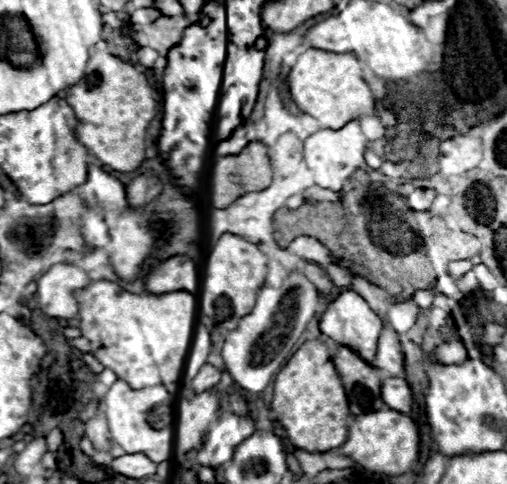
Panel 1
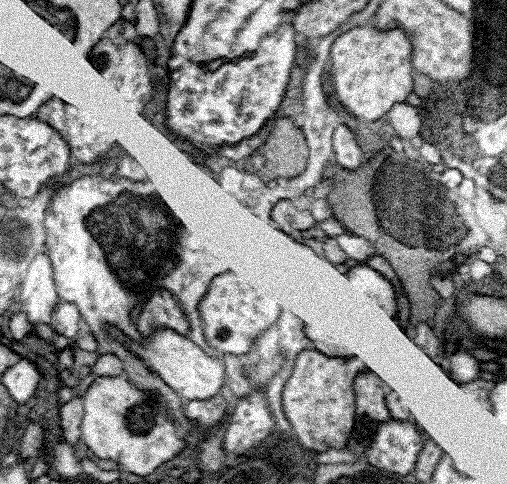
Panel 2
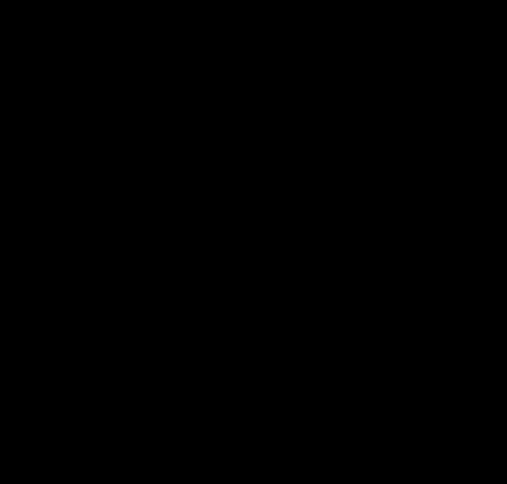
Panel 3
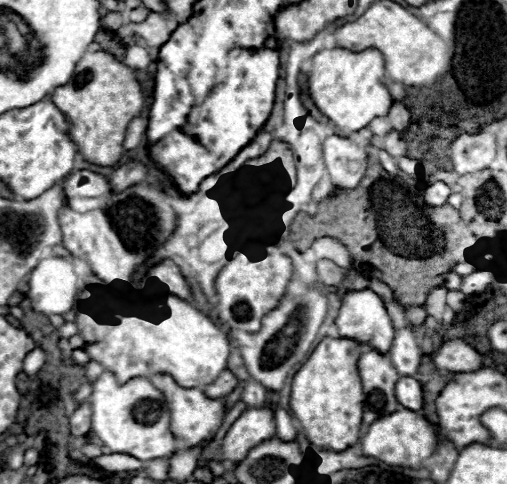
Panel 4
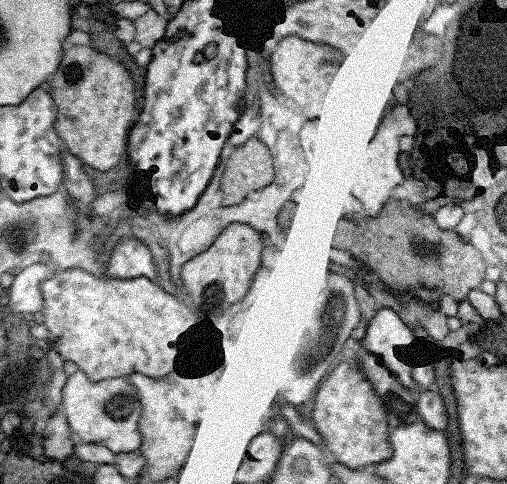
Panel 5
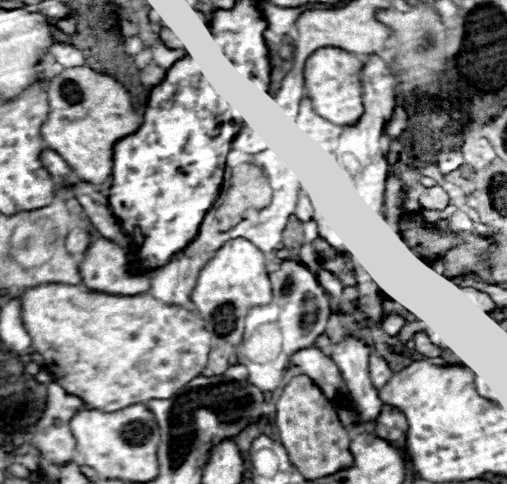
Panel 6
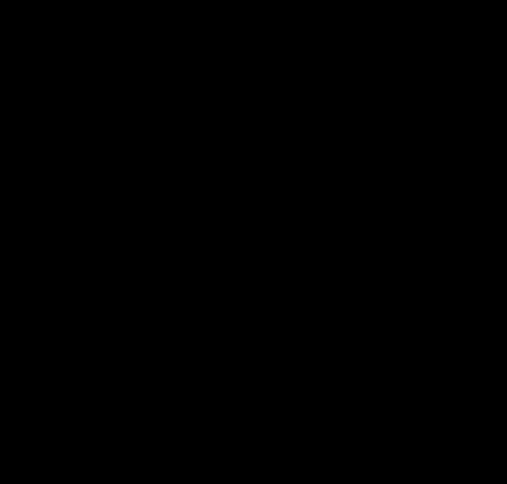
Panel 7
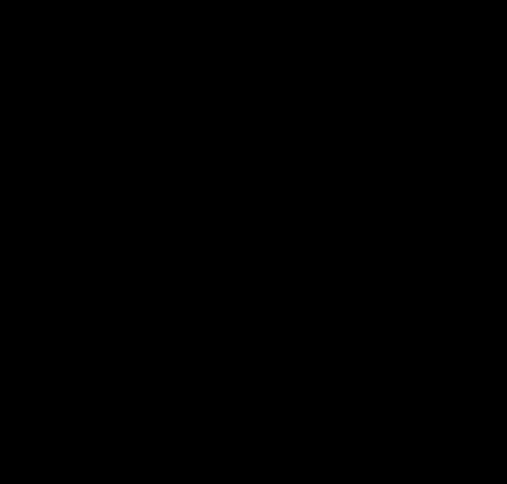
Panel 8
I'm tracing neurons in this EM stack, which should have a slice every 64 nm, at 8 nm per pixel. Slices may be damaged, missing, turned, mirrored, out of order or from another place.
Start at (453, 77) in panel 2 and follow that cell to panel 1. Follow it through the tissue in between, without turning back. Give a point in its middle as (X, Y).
(393, 50)

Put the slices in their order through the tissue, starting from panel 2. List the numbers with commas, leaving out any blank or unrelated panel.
2, 4, 1, 5, 6

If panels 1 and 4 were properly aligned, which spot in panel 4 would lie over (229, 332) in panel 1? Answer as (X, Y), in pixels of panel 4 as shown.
(246, 334)

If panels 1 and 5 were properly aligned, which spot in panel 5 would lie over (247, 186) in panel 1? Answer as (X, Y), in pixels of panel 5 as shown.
(257, 181)

